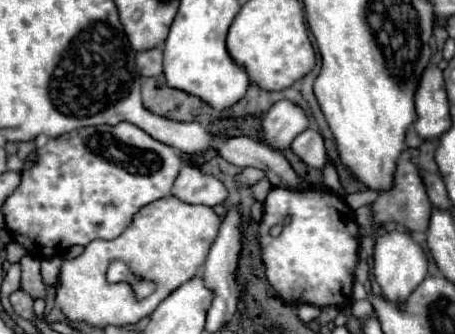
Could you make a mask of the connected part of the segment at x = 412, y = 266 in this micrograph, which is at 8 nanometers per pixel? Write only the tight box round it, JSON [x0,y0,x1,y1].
[374,231,428,303]

